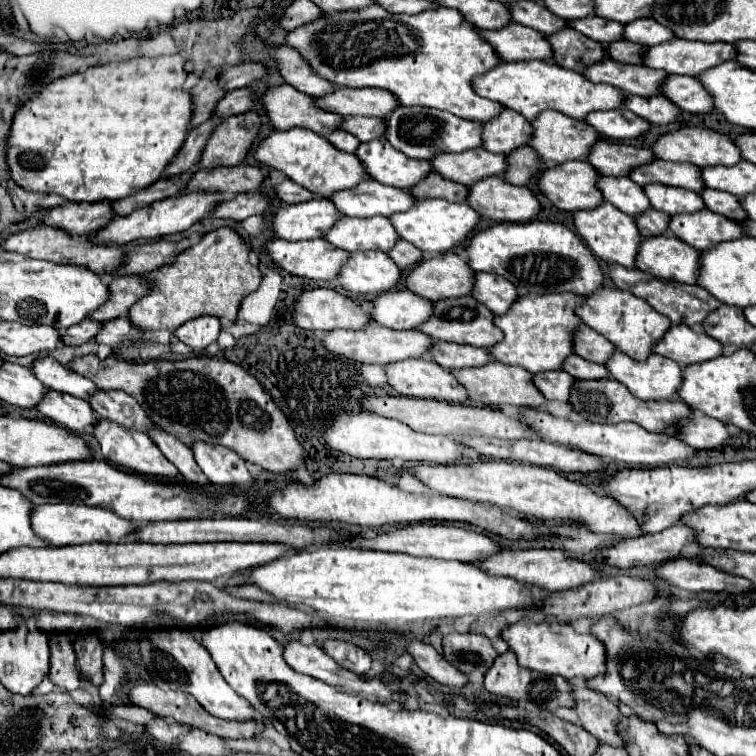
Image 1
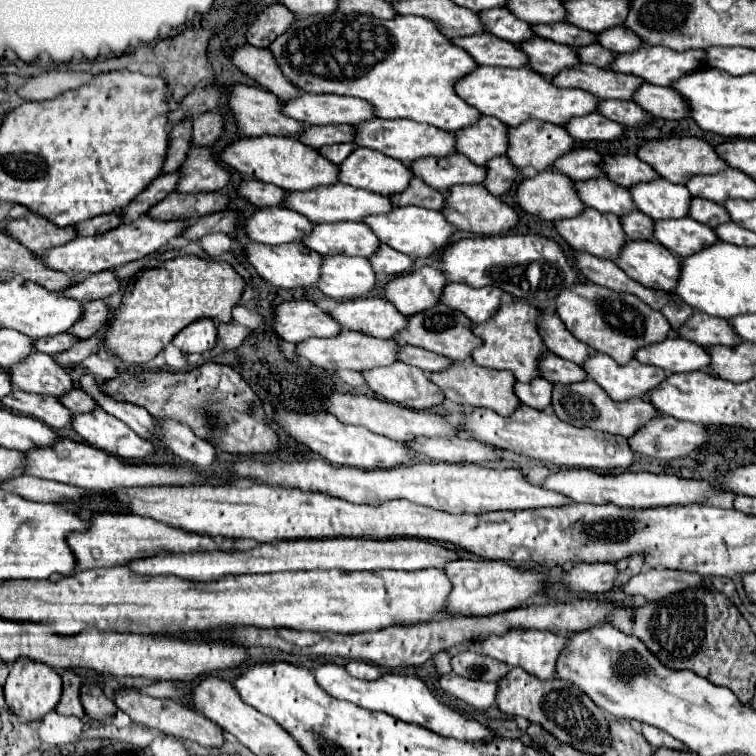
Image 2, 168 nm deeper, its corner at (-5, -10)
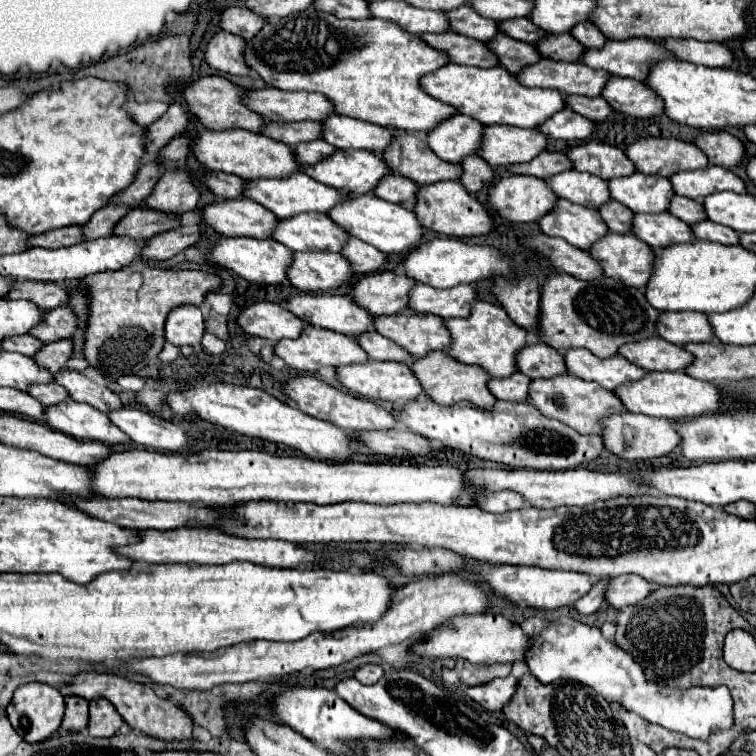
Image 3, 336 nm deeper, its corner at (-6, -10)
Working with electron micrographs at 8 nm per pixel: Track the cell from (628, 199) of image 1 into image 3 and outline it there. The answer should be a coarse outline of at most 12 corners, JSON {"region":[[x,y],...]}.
{"region":[[568,170],[548,178],[558,198],[588,208],[610,200],[608,184]]}

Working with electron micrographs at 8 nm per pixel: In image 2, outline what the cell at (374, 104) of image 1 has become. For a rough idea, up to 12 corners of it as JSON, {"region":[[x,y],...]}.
{"region":[[303,94],[283,112],[309,126],[377,118],[367,100]]}

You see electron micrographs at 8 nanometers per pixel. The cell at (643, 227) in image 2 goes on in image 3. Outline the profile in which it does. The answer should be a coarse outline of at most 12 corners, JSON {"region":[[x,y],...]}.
{"region":[[616,200],[598,208],[608,230],[628,234],[632,212]]}

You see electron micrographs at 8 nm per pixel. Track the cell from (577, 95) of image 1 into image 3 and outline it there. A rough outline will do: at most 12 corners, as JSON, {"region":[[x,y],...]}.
{"region":[[446,64],[424,92],[480,124],[534,128],[566,108],[496,68]]}

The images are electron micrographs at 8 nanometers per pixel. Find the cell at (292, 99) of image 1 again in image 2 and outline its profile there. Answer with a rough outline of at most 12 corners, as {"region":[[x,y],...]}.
{"region":[[235,84],[229,106],[243,136],[299,136],[303,122],[257,86]]}

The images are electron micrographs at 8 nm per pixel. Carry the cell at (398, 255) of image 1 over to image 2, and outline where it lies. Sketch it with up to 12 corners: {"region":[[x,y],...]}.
{"region":[[387,244],[369,260],[377,274],[399,276],[413,268],[407,254]]}

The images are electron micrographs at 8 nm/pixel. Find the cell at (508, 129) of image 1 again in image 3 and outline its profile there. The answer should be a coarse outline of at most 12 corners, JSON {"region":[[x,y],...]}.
{"region":[[454,114],[428,132],[436,156],[476,154],[484,126]]}

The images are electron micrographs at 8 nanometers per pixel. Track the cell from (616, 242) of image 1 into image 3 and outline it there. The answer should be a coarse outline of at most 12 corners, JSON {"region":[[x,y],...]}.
{"region":[[568,200],[538,220],[580,250],[608,234],[596,210]]}

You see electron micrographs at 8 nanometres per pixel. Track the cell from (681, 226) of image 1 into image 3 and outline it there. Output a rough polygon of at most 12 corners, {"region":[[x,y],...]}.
{"region":[[634,214],[632,234],[654,250],[690,242],[690,226],[672,216]]}

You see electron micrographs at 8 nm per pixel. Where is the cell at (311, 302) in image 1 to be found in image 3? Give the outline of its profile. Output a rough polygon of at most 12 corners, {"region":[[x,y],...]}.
{"region":[[258,302],[236,322],[246,334],[272,342],[296,338],[306,322],[284,306]]}

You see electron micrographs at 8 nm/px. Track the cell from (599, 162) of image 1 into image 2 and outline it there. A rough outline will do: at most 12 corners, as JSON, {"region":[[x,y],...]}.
{"region":[[575,148],[555,170],[575,182],[603,178],[603,156]]}

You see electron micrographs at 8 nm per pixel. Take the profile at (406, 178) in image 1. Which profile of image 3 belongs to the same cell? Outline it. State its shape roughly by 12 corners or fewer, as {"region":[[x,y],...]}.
{"region":[[334,150],[304,166],[310,178],[366,194],[386,162],[374,152]]}

